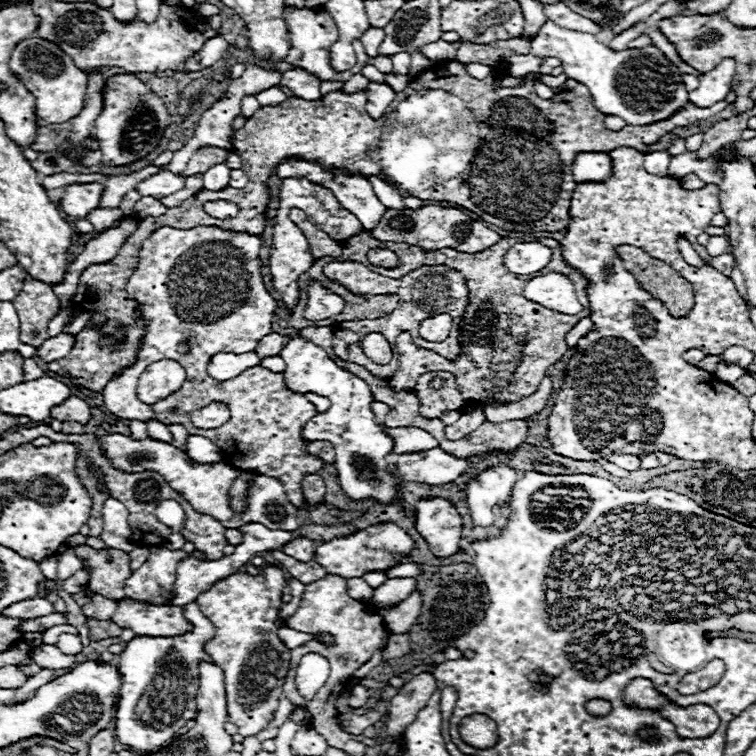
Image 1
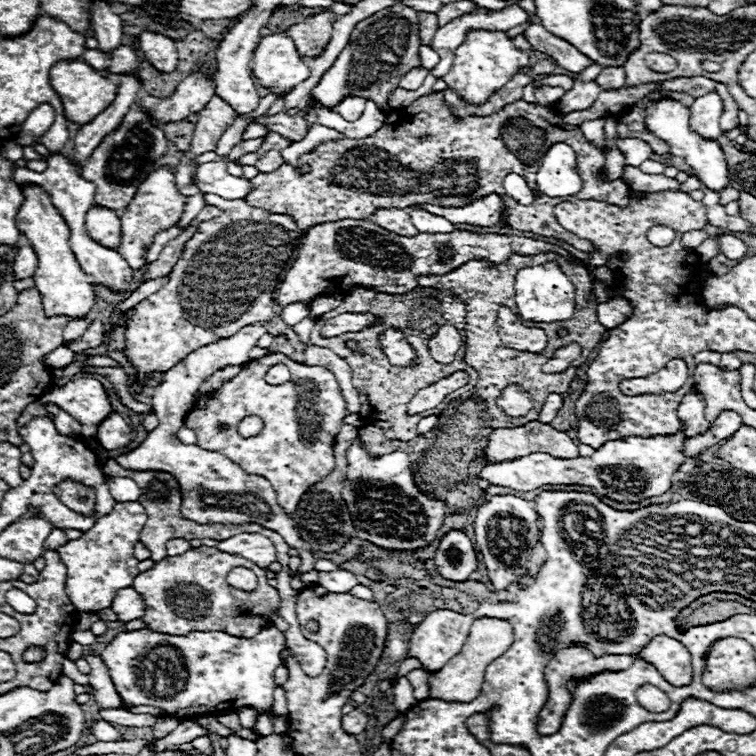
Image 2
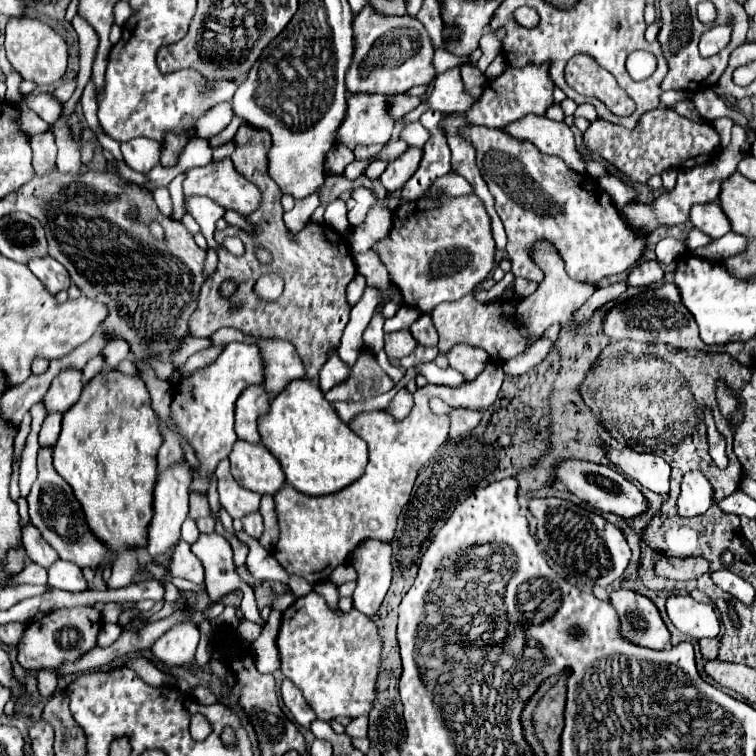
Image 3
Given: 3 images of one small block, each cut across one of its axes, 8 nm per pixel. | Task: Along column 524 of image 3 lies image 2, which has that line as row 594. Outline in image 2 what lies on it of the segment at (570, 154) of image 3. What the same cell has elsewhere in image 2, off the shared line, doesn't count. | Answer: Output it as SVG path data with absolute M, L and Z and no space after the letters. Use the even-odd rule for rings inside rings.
M130 586L122 592L118 592L118 596L114 598L114 604L112 604L112 610L116 612L118 620L120 622L130 622L134 618L142 618L144 616L144 600L142 596Z

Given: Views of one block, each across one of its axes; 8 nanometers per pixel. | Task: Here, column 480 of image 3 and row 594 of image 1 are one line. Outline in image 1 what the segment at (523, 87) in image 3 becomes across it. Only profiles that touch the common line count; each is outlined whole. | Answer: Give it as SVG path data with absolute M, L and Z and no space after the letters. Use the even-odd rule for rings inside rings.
M76 546L76 556L82 560L82 566L88 570L90 580L86 584L98 596L106 596L108 600L122 600L124 582L130 578L130 556L122 550L94 550L90 546Z

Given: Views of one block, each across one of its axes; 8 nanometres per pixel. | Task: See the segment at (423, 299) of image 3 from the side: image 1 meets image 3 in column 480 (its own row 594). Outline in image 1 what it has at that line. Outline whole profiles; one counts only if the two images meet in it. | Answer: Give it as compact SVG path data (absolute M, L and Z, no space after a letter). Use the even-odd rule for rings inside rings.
M264 566L260 576L238 572L218 580L212 590L202 592L196 600L216 628L216 638L206 644L206 652L224 670L228 718L238 726L238 734L244 738L258 734L274 718L286 670L290 668L290 650L278 638L278 628L274 624L282 606L280 596L284 586L282 570Z

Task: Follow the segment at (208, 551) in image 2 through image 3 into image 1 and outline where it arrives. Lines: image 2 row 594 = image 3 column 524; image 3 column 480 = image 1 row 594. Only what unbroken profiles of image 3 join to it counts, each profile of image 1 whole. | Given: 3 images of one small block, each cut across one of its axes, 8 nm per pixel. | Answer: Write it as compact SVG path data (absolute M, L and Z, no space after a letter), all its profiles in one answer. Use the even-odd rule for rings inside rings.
M152 546L148 560L132 572L130 580L126 580L126 598L138 602L152 602L152 604L166 604L176 582L176 566L186 556L198 556L206 560L206 556L198 550L184 552L184 550L168 550L162 546Z

